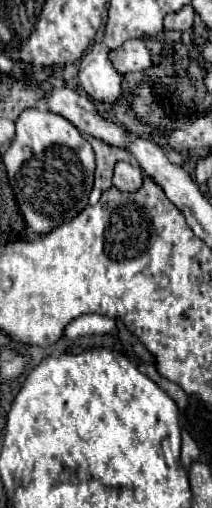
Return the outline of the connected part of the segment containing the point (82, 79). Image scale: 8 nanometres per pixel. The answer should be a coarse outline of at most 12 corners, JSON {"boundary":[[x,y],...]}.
{"boundary":[[97,41],[81,59],[79,83],[95,101],[121,97],[121,75]]}

